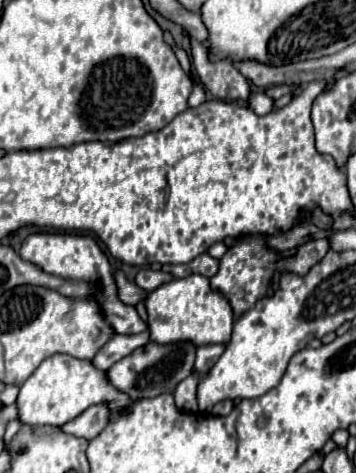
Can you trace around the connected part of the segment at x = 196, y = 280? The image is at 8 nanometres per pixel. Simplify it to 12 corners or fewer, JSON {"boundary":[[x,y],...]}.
{"boundary":[[201,274],[149,292],[153,342],[227,344],[231,304]]}

